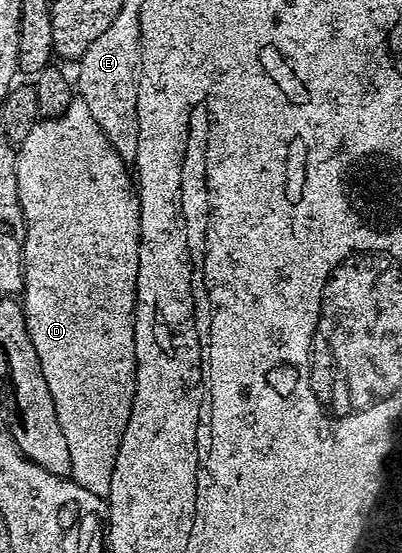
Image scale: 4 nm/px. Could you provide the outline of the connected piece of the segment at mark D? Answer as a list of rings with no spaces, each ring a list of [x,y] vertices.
[[[75,97],[69,109],[56,119],[40,118],[33,129],[29,129],[29,137],[23,139],[27,148],[25,159],[17,163],[17,185],[21,209],[27,218],[27,240],[23,254],[23,289],[21,302],[27,318],[29,337],[33,341],[33,349],[37,349],[37,357],[41,361],[41,373],[45,373],[45,385],[49,385],[49,393],[53,393],[53,405],[57,409],[57,421],[61,421],[61,433],[65,433],[65,442],[69,444],[69,461],[71,462],[70,478],[78,487],[89,489],[89,493],[110,496],[113,485],[113,469],[117,461],[117,453],[121,445],[121,437],[127,428],[127,422],[135,405],[135,282],[137,281],[137,265],[139,264],[139,193],[133,182],[132,172],[128,164],[113,149],[113,145],[101,133],[101,125],[93,121],[93,113],[89,113],[89,105]]]

